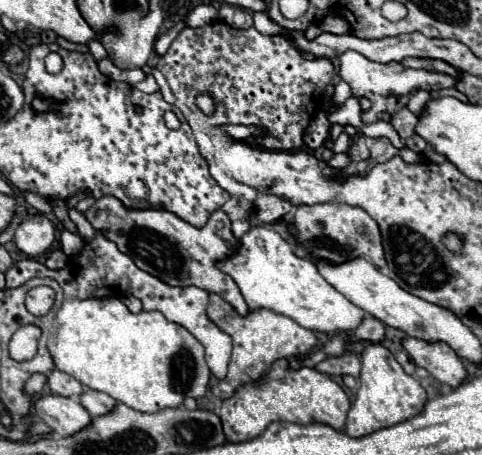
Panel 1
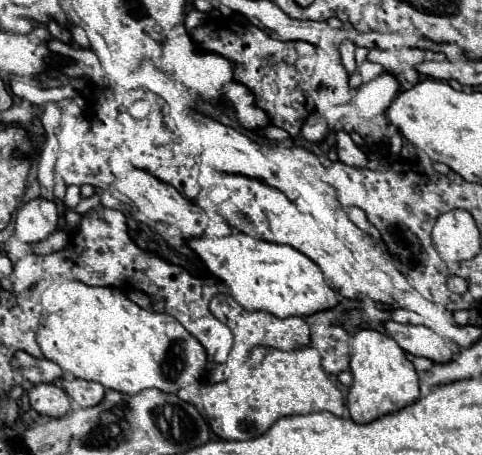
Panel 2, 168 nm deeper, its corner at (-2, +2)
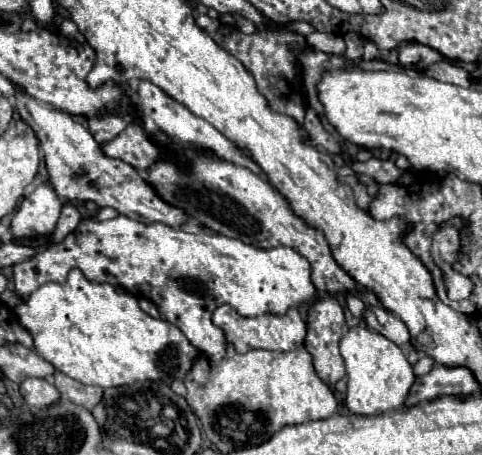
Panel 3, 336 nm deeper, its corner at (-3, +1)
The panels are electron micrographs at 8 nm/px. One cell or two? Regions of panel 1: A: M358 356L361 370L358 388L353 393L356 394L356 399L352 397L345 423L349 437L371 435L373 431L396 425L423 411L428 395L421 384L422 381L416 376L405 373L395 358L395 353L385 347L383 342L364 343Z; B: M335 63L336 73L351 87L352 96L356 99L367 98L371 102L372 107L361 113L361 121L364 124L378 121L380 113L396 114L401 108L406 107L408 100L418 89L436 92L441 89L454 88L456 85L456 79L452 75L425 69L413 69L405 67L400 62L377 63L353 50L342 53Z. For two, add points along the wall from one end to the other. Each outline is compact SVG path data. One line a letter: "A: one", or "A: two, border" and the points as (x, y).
A: one
B: one

